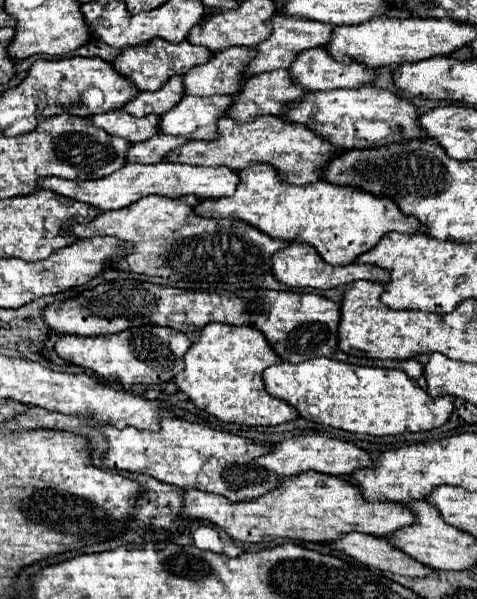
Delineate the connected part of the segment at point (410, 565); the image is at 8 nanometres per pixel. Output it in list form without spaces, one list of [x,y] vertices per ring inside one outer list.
[[[349,533],[337,539],[335,549],[347,553],[349,557],[381,569],[395,575],[407,575],[407,577],[427,577],[431,575],[431,567],[415,561],[413,557],[407,557],[401,549],[395,549],[389,541],[383,541],[381,537],[363,535],[363,533]]]

